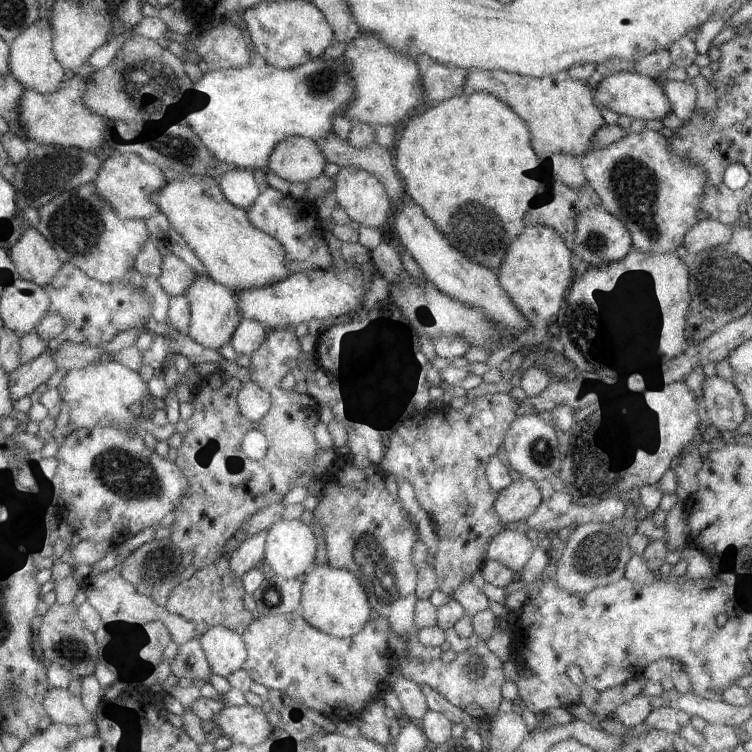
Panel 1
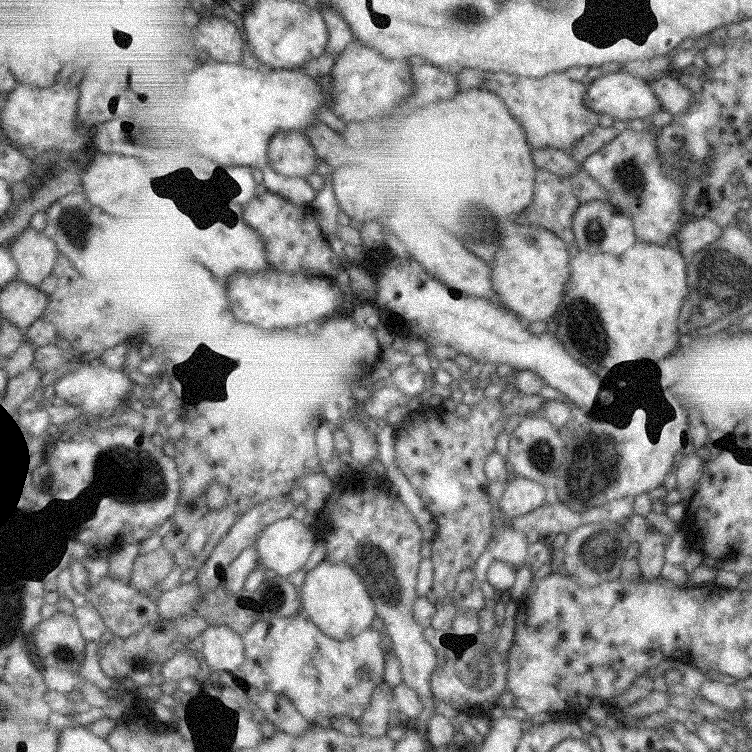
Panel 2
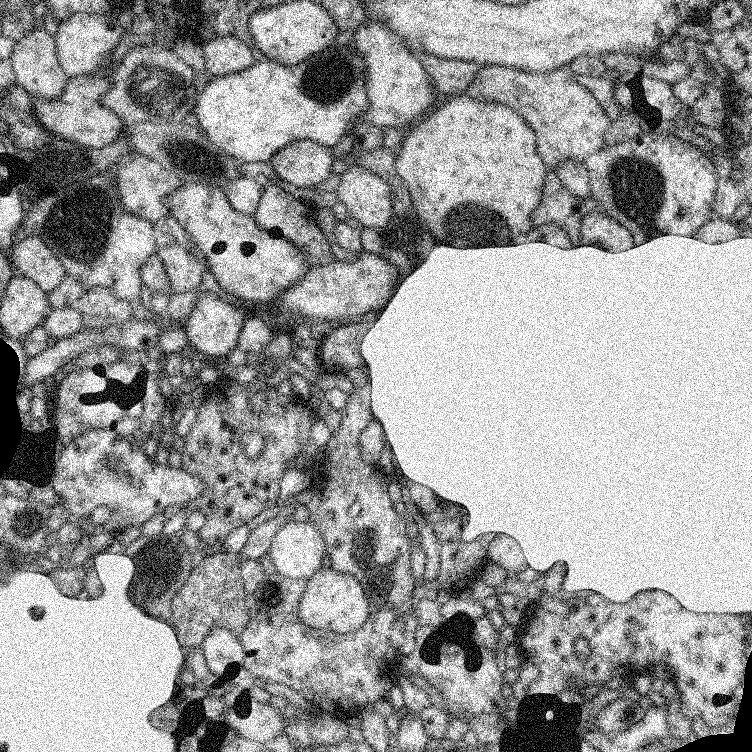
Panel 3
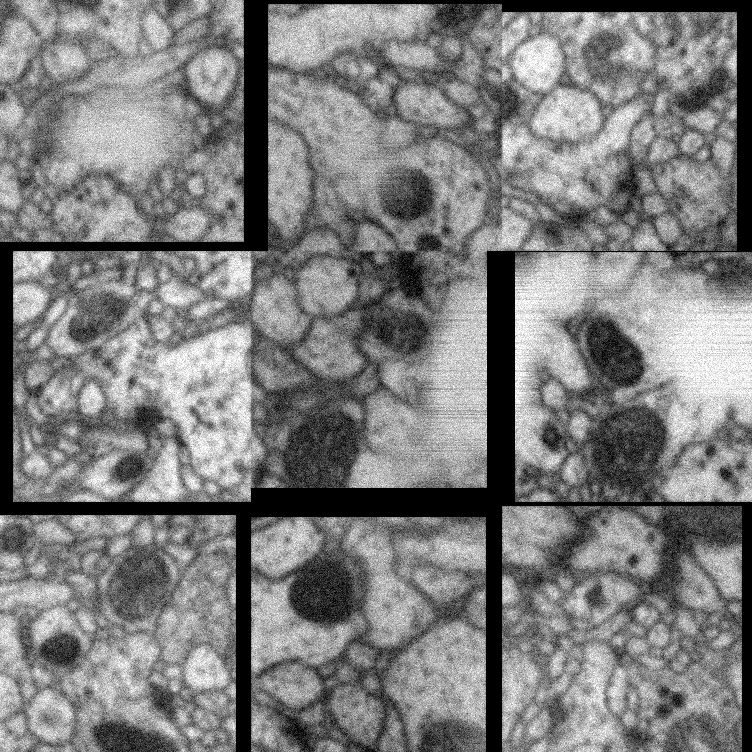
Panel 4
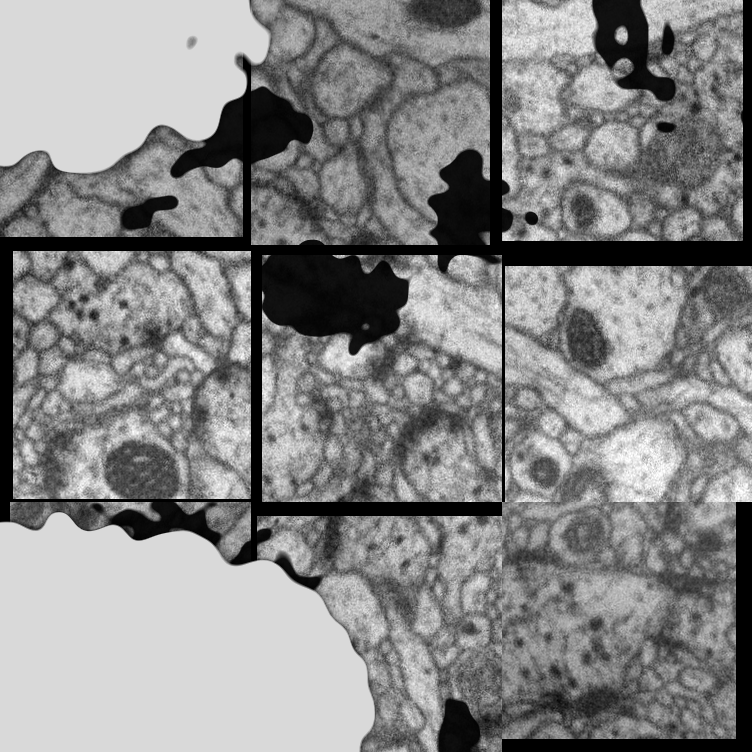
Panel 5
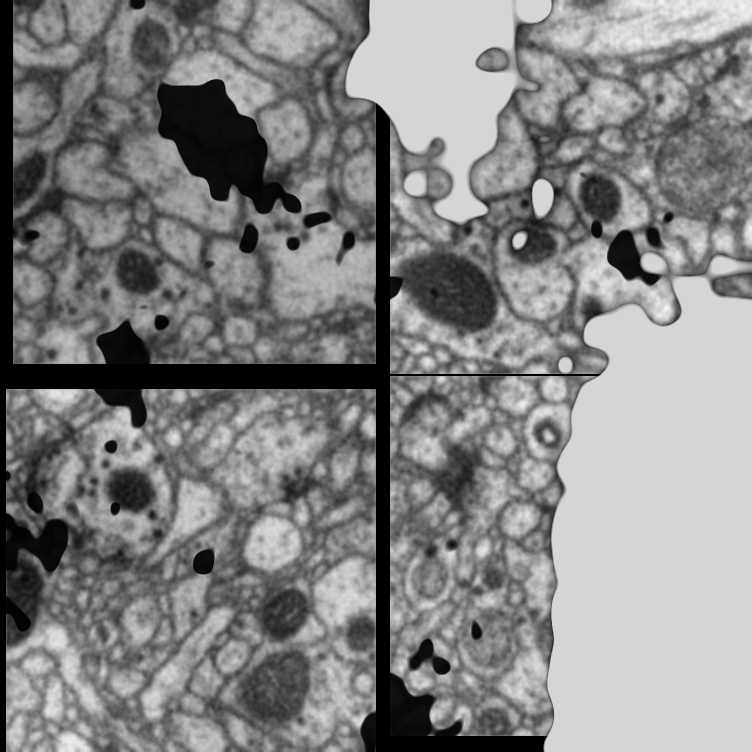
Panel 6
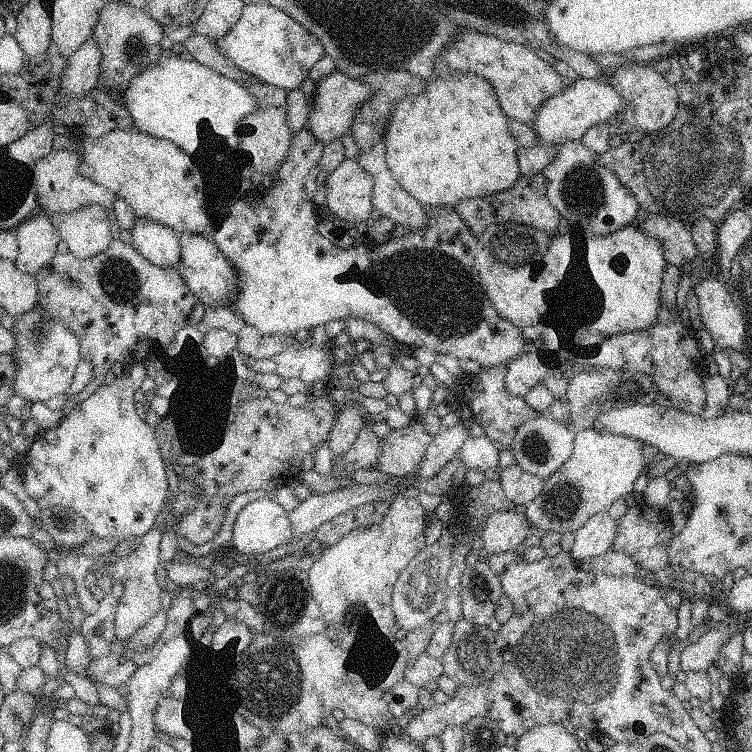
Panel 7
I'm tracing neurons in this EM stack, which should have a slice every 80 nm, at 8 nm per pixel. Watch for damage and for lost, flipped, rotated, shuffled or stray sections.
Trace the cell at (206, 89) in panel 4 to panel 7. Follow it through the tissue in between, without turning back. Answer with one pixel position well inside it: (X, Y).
(157, 243)

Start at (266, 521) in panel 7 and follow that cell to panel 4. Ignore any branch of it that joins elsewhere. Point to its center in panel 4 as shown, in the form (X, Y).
(538, 63)

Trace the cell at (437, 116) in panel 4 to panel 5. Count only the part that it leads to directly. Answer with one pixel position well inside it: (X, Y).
(597, 88)

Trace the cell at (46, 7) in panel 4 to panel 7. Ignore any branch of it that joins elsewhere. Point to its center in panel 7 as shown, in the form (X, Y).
(39, 237)

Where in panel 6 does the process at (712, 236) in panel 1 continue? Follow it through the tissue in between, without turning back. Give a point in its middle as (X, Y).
(695, 233)

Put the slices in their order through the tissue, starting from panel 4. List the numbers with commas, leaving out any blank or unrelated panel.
4, 3, 1, 2, 5, 6, 7

